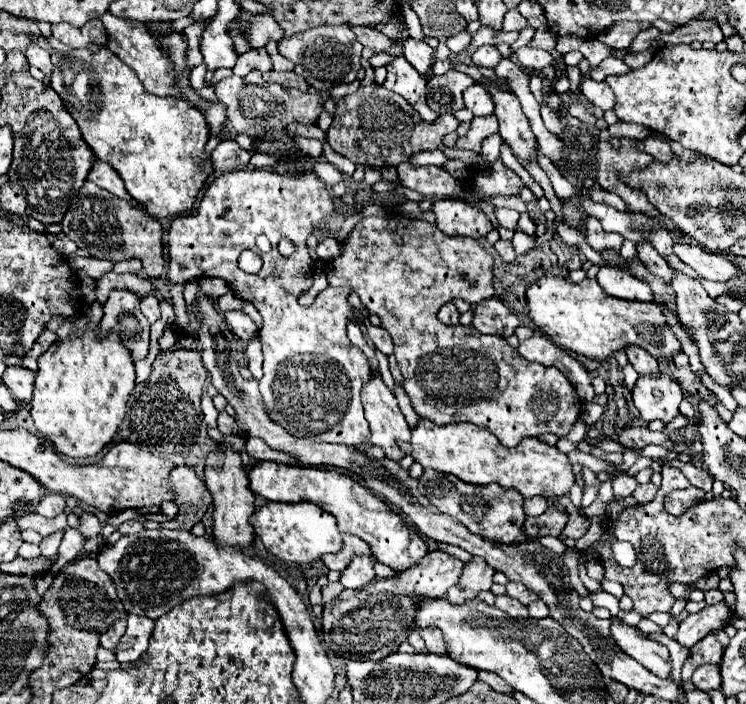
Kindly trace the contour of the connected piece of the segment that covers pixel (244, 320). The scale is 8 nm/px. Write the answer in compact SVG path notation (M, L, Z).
M230 310L224 312L224 318L228 322L228 326L232 328L232 332L242 338L242 340L250 340L256 332L256 324L252 322L252 318L248 314L244 314L242 310Z

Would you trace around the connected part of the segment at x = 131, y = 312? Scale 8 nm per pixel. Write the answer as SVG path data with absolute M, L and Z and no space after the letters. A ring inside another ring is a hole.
M112 290L104 304L104 318L100 320L102 336L110 330L116 330L126 348L132 350L134 360L140 360L148 354L150 342L150 324L140 312L140 296L128 290Z

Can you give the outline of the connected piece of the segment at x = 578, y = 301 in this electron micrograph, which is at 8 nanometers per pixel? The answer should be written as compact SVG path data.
M546 274L528 286L526 302L530 320L546 338L562 346L564 350L582 354L590 360L606 360L616 350L626 348L628 344L638 344L652 356L668 360L680 350L680 342L666 324L660 304L608 296L600 288L598 280L586 278L576 284L568 278Z

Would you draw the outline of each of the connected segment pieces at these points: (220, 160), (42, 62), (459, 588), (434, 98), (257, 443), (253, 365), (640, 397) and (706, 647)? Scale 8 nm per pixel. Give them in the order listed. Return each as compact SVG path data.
M222 140L214 152L212 152L212 168L218 172L230 172L230 170L240 170L248 166L250 152L240 148L234 140Z
M32 44L32 48L26 48L26 50L24 50L24 56L26 56L26 60L28 60L30 66L36 66L36 68L44 70L44 72L50 76L52 62L50 62L50 54L48 54L48 50L44 50L44 48Z
M472 558L470 562L464 562L460 580L456 582L456 586L452 586L446 594L446 600L452 604L462 604L464 600L474 600L478 596L478 592L482 590L490 590L492 576L494 576L494 568L490 568L486 564L484 558Z
M450 70L442 76L430 76L426 84L428 106L438 114L460 110L464 106L462 92L472 84L474 84L474 78L456 70Z
M248 437L246 449L249 456L257 461L275 461L281 464L301 466L300 462L288 454L271 449L262 439Z
M250 340L248 348L246 348L246 354L248 354L247 366L251 371L252 377L260 380L263 376L263 354L262 350L260 350L260 340Z
M666 374L640 376L632 390L634 406L640 410L644 420L662 420L668 424L682 402L680 386Z
M708 634L704 640L700 640L696 646L692 646L692 654L682 666L682 682L688 682L692 678L692 672L704 664L720 664L722 660L722 644L716 640L714 634Z

